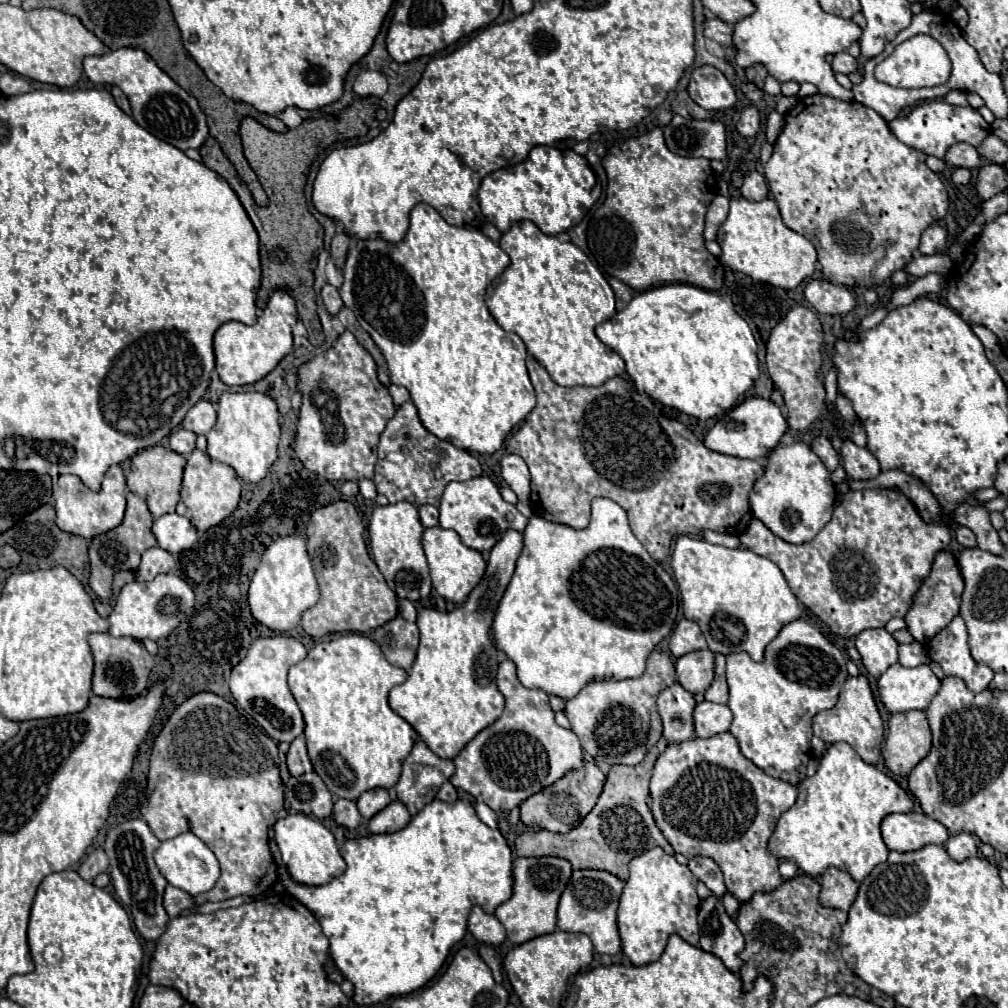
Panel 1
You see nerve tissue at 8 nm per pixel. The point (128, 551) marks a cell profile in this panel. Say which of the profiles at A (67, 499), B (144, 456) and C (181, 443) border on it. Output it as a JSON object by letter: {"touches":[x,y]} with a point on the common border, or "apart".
{"A":{"touches":[119,523]},"B":{"touches":[145,502]},"C":"apart"}

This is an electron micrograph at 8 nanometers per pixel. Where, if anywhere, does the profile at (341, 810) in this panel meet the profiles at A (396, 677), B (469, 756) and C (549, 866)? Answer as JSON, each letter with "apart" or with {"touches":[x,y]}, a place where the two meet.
{"A":{"touches":[346,798]},"B":"apart","C":"apart"}

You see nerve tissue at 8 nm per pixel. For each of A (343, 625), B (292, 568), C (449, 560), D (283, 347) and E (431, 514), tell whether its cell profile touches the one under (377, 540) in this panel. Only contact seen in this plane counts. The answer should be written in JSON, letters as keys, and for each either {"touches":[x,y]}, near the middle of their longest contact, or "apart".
{"A":{"touches":[386,582]},"B":"apart","C":{"touches":[425,559]},"D":"apart","E":{"touches":[419,519]}}

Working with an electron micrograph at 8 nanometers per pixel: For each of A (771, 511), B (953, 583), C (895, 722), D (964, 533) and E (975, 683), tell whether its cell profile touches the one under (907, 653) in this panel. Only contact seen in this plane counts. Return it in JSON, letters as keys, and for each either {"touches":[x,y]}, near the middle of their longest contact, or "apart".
{"A":"apart","B":{"touches":[919,643]},"C":"apart","D":"apart","E":{"touches":[928,652]}}

